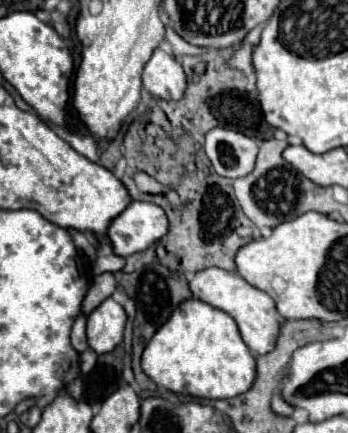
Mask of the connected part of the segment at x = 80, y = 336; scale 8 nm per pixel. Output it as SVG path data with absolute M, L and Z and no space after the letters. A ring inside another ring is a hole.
M78 315L76 321L74 321L74 327L72 327L72 335L70 335L70 341L72 341L72 347L82 353L88 343L86 343L86 315Z

